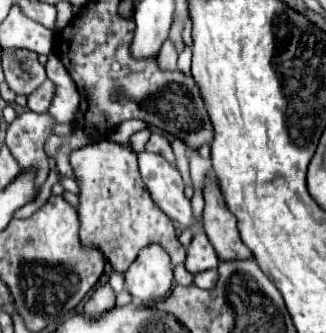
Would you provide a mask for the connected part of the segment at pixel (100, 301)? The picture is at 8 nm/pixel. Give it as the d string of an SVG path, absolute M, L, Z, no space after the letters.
M104 283L104 285L100 285L100 287L94 289L94 293L90 295L90 299L88 299L86 305L84 305L84 313L98 317L98 315L102 315L106 309L110 309L114 303L116 303L114 291L112 291L112 287L110 287L108 283Z

